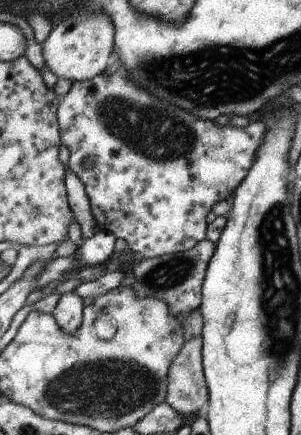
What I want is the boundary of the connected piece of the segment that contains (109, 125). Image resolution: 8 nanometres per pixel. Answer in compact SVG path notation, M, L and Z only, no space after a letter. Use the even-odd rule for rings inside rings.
M123 71L111 75L104 72L92 80L73 82L69 92L60 98L59 121L68 168L84 184L96 225L126 240L130 250L146 259L186 252L204 240L206 214L210 208L214 210L218 200L226 200L242 184L268 132L264 122L238 128L196 118L192 112L158 100L132 84ZM84 160L92 160L92 166L86 168Z

